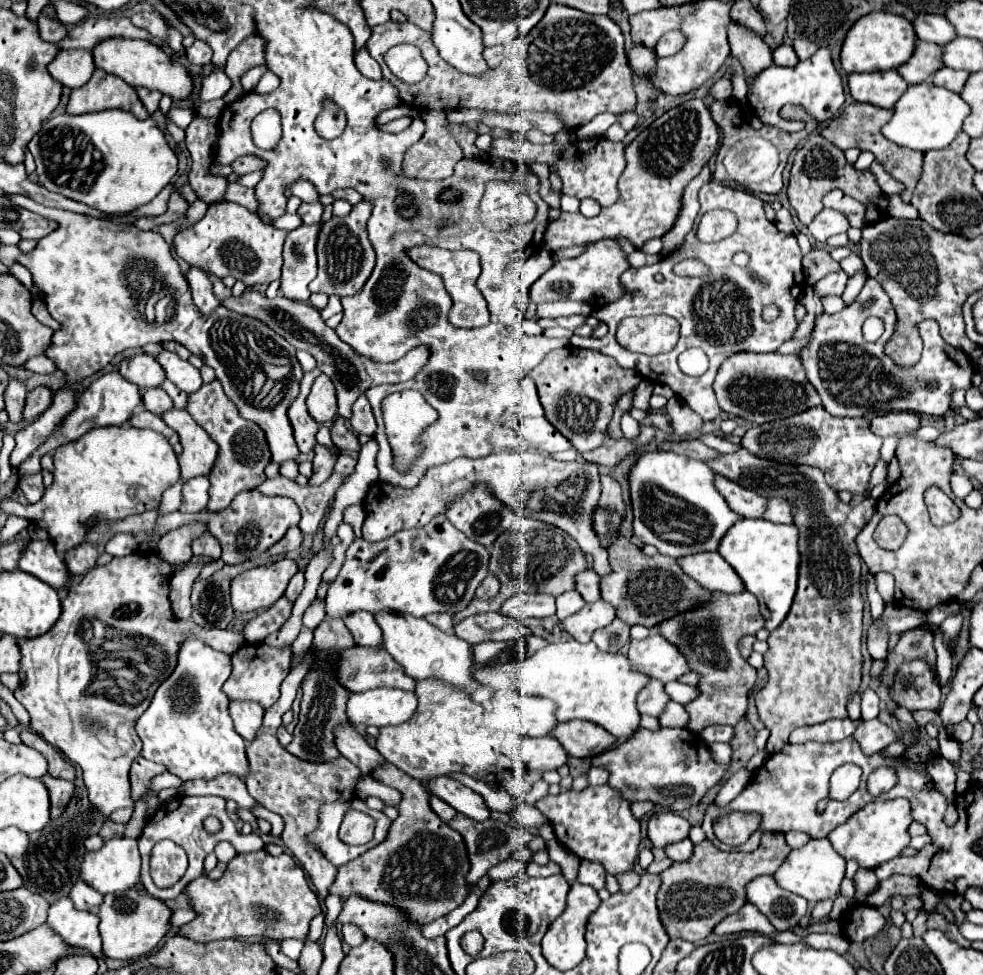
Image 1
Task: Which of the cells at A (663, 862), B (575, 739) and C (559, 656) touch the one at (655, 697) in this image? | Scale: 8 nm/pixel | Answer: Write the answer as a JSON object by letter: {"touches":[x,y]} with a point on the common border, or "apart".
{"A":"apart","B":"apart","C":{"touches":[638,695]}}

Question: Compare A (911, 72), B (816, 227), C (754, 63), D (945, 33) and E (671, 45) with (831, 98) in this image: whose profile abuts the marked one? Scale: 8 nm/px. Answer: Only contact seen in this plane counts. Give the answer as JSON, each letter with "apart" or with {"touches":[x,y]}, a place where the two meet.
{"A":"apart","B":"apart","C":{"touches":[761,71]},"D":"apart","E":"apart"}

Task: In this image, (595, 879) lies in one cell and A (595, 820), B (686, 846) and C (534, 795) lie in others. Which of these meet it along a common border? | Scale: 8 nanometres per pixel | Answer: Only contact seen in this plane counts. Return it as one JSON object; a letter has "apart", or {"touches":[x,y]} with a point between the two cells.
{"A":{"touches":[598,862]},"B":"apart","C":"apart"}

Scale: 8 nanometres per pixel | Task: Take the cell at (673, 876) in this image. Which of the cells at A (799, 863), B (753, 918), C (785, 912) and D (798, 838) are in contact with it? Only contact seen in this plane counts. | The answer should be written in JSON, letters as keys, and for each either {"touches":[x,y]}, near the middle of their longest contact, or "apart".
{"A":{"touches":[783,862]},"B":{"touches":[729,915]},"C":{"touches":[753,879]},"D":{"touches":[785,842]}}

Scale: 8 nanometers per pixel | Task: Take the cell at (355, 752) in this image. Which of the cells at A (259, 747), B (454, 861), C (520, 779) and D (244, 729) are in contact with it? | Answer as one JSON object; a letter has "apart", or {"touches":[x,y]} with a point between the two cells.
{"A":{"touches":[352,762]},"B":{"touches":[380,769]},"C":{"touches":[382,755]},"D":"apart"}

